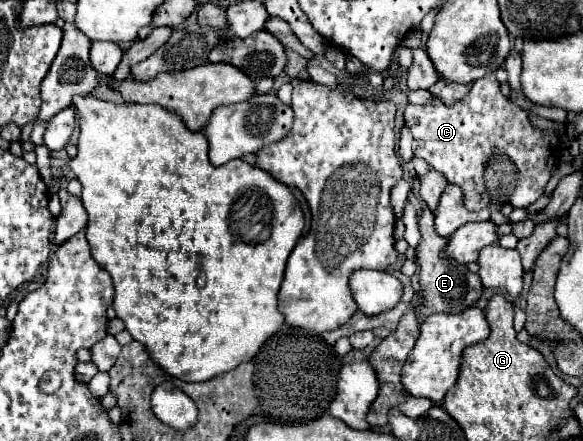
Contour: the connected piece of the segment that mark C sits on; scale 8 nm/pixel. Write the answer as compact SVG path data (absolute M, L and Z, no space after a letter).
M487 73L475 81L473 89L451 107L443 105L439 99L427 105L409 103L405 109L405 123L413 133L415 157L425 159L433 169L441 171L449 183L457 183L463 189L465 207L469 211L479 211L489 203L483 189L483 163L493 147L507 151L521 173L515 193L509 197L513 207L527 207L545 193L553 163L557 159L559 137L555 141L555 135L533 127L527 111L503 97L499 81L493 73Z

